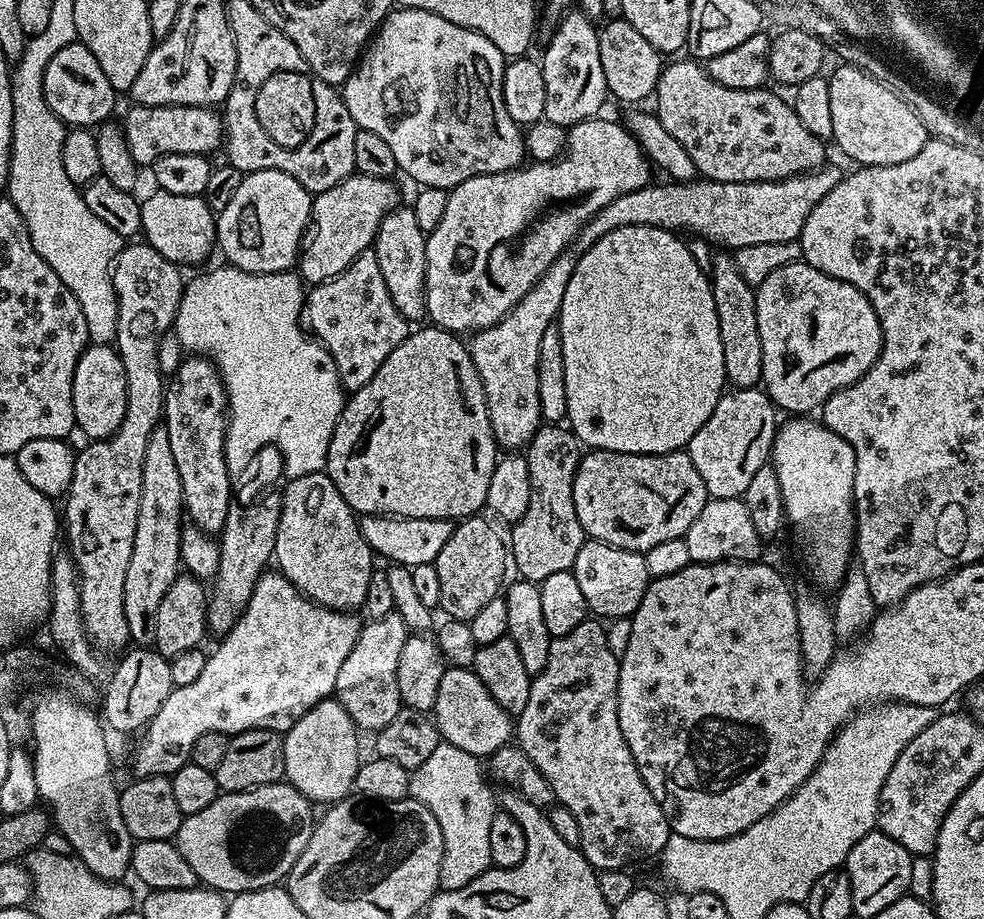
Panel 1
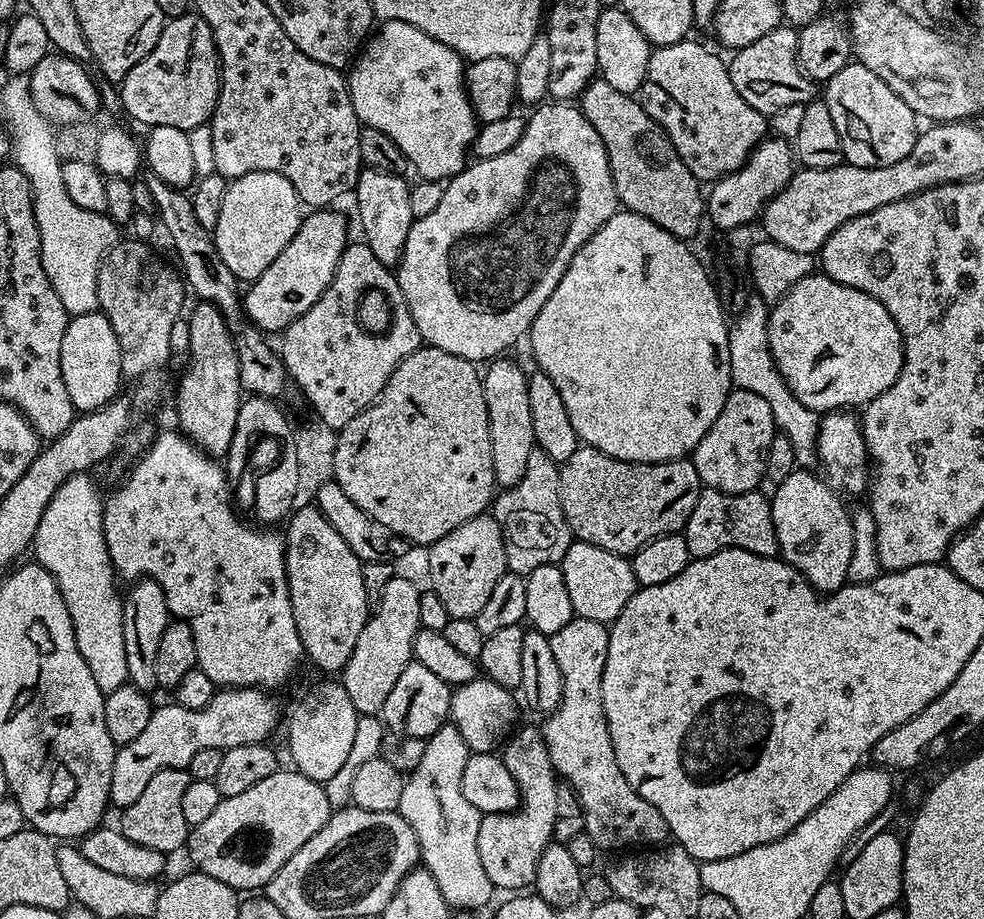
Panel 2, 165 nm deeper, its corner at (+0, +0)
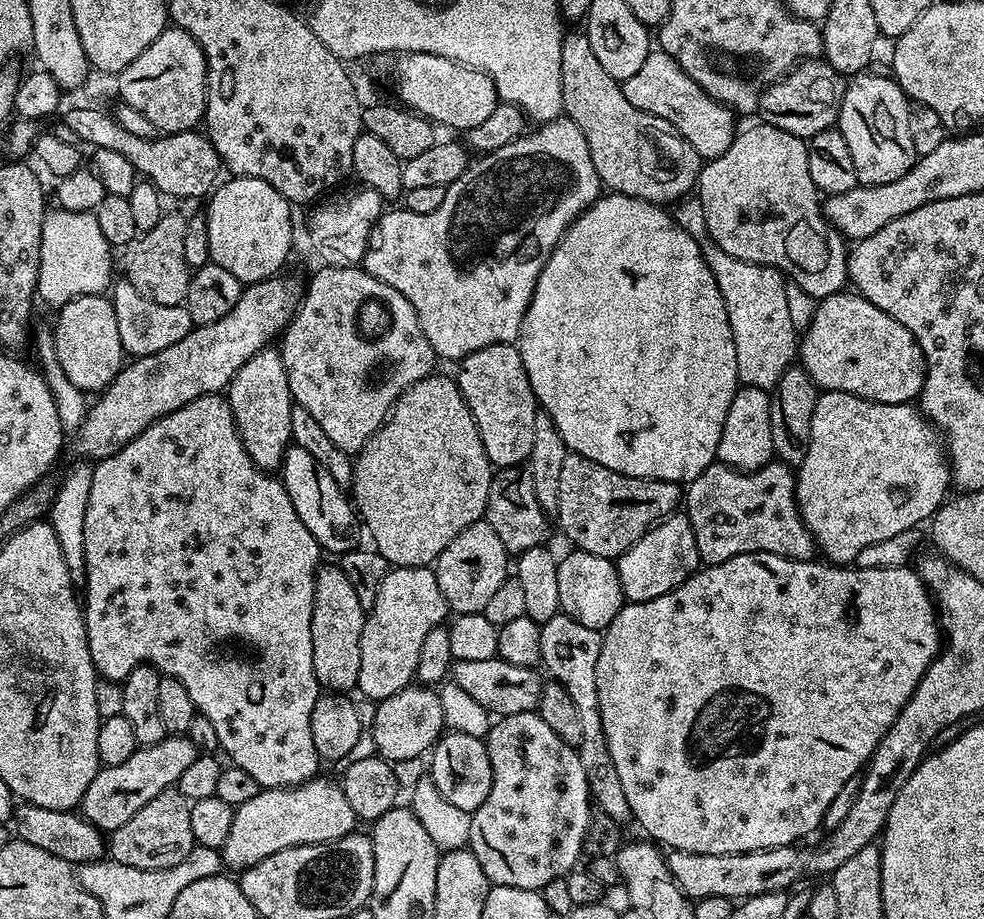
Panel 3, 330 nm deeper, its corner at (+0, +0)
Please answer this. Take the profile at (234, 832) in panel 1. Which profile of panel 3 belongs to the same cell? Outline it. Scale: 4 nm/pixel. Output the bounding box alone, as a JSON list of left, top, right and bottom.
[222,778,358,870]

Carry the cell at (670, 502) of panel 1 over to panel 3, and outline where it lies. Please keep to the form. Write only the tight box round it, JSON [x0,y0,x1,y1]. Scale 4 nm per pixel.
[554,452,682,561]

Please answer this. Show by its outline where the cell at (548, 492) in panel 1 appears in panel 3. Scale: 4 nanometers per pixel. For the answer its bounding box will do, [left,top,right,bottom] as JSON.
[483,466,550,554]

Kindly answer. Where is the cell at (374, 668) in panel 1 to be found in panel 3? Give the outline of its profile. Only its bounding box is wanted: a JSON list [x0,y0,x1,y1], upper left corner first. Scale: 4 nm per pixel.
[356,567,449,702]

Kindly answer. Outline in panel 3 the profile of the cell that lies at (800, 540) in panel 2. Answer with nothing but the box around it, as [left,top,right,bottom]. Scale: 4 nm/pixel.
[795,391,950,566]

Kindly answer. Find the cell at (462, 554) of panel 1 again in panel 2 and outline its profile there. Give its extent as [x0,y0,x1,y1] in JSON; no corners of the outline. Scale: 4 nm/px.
[428,514,508,620]

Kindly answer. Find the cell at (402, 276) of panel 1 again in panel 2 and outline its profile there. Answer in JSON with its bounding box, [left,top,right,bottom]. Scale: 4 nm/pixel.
[354,167,414,266]

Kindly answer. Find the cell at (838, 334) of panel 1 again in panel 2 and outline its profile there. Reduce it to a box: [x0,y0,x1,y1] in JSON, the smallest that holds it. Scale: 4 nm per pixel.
[768,274,904,413]

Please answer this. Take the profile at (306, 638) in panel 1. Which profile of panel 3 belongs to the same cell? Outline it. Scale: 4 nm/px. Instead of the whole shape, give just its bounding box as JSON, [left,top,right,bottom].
[78,734,197,834]

